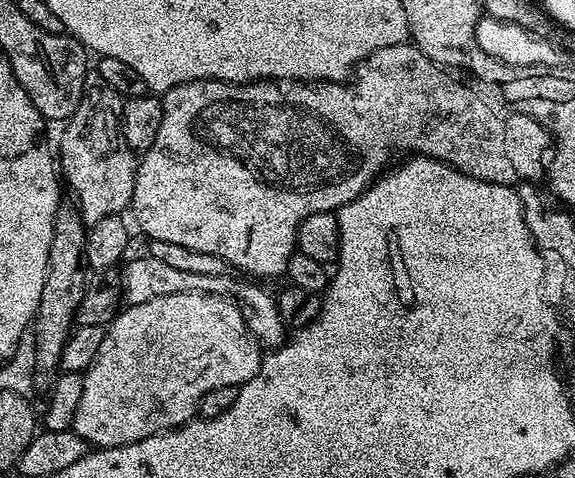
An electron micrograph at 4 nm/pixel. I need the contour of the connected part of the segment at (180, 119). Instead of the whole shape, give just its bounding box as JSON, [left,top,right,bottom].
[131,42,508,276]

